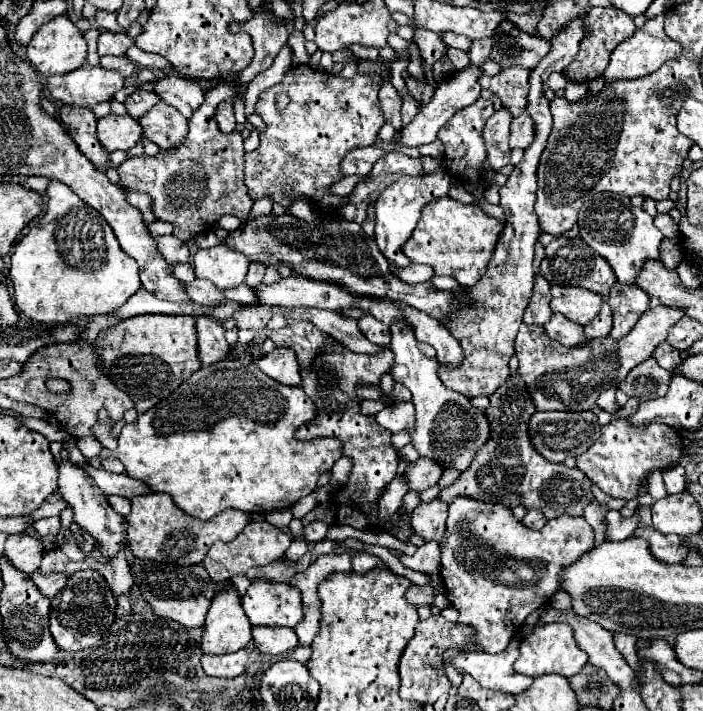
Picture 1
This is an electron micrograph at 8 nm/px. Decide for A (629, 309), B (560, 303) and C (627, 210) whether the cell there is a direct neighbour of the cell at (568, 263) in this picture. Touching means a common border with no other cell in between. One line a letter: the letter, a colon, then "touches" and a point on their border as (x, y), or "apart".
A: touches (610, 289)
B: touches (579, 287)
C: touches (601, 256)

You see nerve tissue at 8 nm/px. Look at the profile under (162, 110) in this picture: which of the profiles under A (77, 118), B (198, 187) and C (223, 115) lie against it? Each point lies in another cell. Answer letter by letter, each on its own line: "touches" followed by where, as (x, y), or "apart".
A: apart
B: touches (181, 143)
C: apart

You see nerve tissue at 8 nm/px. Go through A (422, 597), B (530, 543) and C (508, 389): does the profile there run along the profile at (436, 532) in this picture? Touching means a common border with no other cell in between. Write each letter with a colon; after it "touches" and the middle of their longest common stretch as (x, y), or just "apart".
A: apart
B: touches (445, 524)
C: touches (443, 500)

